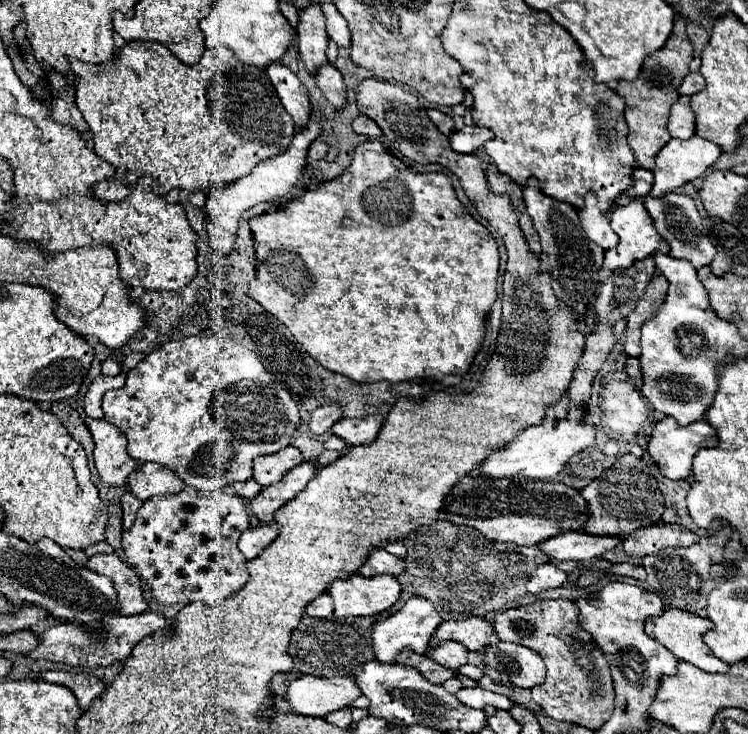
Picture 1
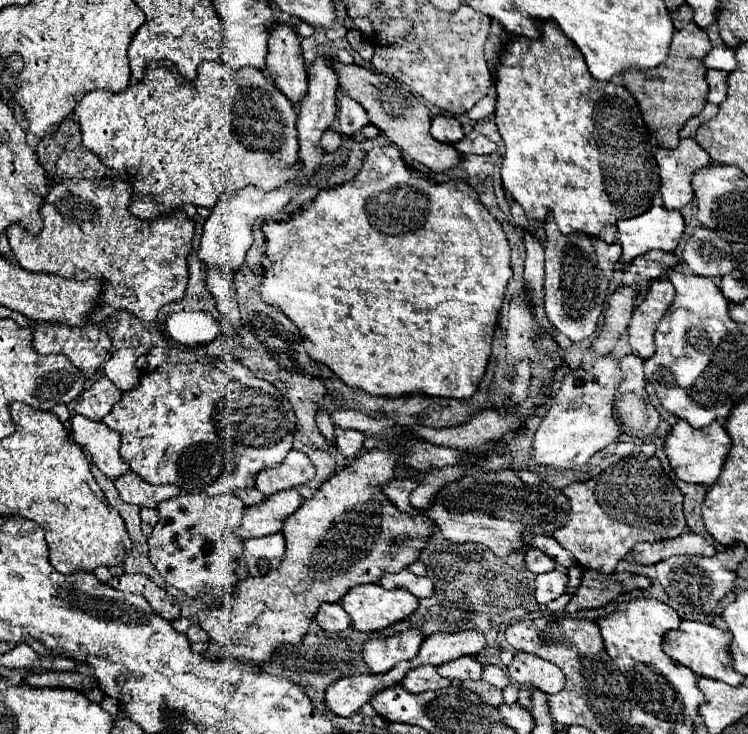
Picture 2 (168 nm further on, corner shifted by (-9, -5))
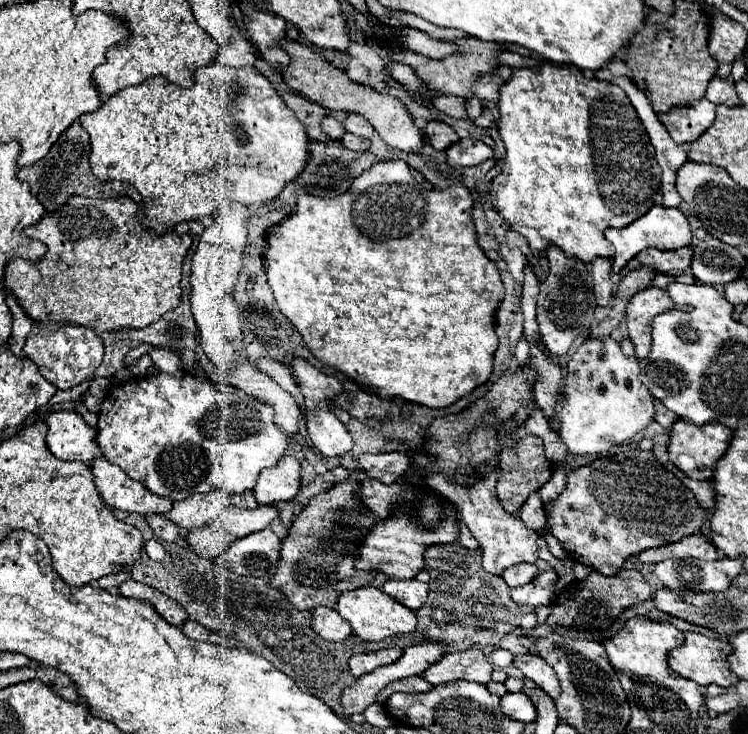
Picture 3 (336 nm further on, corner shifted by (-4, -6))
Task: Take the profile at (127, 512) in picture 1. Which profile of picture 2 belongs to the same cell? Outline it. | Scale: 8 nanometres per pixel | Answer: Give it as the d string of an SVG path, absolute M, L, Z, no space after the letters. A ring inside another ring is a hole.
M141 508L141 530L145 536L151 536L151 530L155 528L159 520L159 512L153 508Z

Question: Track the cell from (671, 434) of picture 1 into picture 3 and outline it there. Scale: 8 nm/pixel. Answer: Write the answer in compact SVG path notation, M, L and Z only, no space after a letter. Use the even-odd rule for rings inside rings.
M678 419L670 431L668 455L670 455L670 461L686 473L686 477L696 479L696 481L708 481L708 479L712 479L716 461L726 453L730 439L732 439L732 431L720 423L712 421L702 427L696 427L684 419Z

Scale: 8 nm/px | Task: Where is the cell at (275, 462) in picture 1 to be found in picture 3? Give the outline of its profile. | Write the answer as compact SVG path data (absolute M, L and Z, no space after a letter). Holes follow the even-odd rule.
M284 455L276 467L262 471L254 495L260 505L290 501L300 491L300 463L292 455Z

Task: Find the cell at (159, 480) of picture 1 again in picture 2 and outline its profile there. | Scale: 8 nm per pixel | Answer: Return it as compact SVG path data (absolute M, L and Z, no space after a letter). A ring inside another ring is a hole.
M133 472L123 474L121 478L113 480L113 484L123 502L135 504L135 506L145 506L145 508L157 508L163 500L179 496L179 490L175 486L167 486L167 484L153 486Z

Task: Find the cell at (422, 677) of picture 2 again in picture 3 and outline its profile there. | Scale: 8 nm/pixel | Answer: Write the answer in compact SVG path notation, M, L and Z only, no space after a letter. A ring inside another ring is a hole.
M412 675L412 677L406 677L406 679L398 679L394 683L390 683L388 687L384 687L380 693L378 693L378 703L384 703L392 693L426 693L430 691L432 685L426 683L426 679L422 675Z

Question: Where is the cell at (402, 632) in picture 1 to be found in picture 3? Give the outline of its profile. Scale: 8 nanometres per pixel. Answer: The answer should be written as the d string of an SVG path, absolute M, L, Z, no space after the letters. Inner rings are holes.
M390 647L390 649L382 649L382 651L374 651L374 653L354 655L350 659L350 673L354 677L362 677L362 675L374 671L376 667L394 663L400 655L402 655L402 649L400 647Z

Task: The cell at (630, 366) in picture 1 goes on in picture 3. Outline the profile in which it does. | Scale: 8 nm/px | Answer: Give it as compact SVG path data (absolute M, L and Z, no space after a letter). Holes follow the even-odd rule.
M658 399L654 401L654 405L656 405L656 415L654 415L654 421L658 421L662 427L666 427L666 429L670 429L672 427L672 423L678 419L678 415L676 413L672 413L672 411L668 411Z

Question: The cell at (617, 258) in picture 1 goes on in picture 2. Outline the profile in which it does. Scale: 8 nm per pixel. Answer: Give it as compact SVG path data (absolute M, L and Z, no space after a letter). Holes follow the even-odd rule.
M653 206L641 216L619 220L617 232L623 248L621 260L629 264L633 258L653 248L673 252L685 234L685 222L679 210Z

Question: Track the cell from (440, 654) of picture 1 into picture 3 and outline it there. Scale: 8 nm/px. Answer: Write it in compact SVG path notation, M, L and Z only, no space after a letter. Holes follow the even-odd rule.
M466 649L466 651L454 651L440 659L440 663L434 663L428 667L422 677L432 685L444 685L456 679L474 681L480 685L486 685L490 681L492 665L486 659L486 655L478 649Z

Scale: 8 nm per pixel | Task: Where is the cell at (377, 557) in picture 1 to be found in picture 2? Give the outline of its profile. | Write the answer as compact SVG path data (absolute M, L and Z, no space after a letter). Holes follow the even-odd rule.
M401 570L397 574L385 574L379 582L385 590L393 590L393 588L403 588L407 592L411 592L417 598L429 598L433 594L433 582L429 578L423 576L415 576L409 570Z

